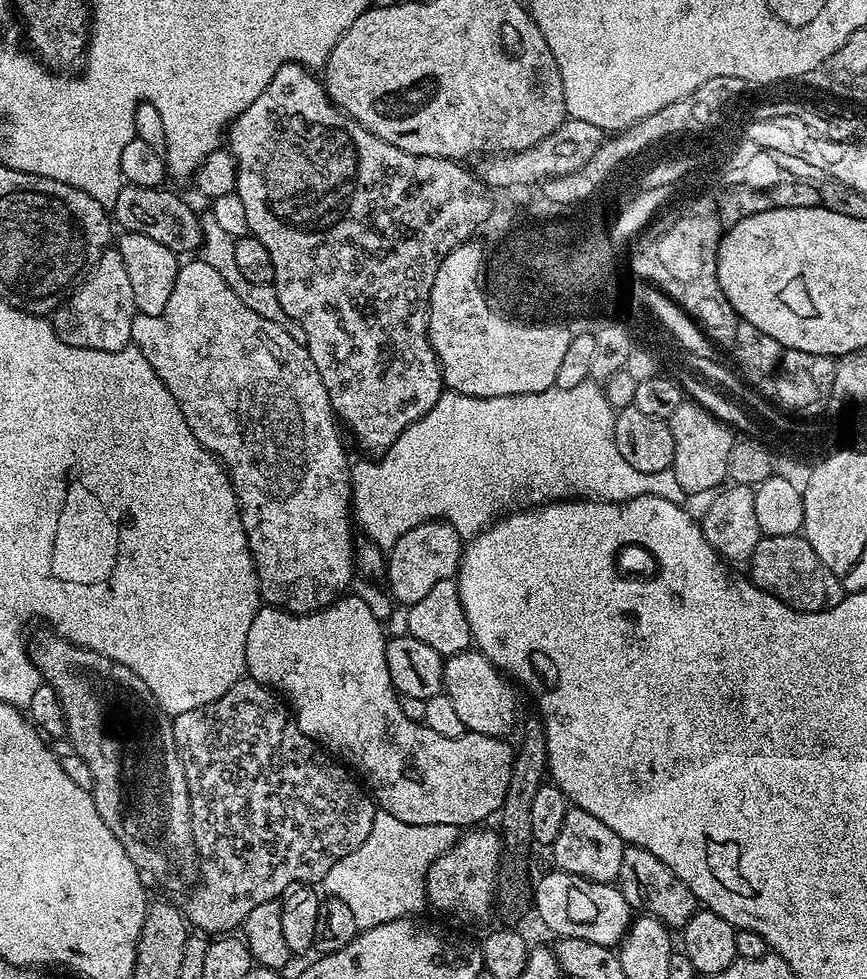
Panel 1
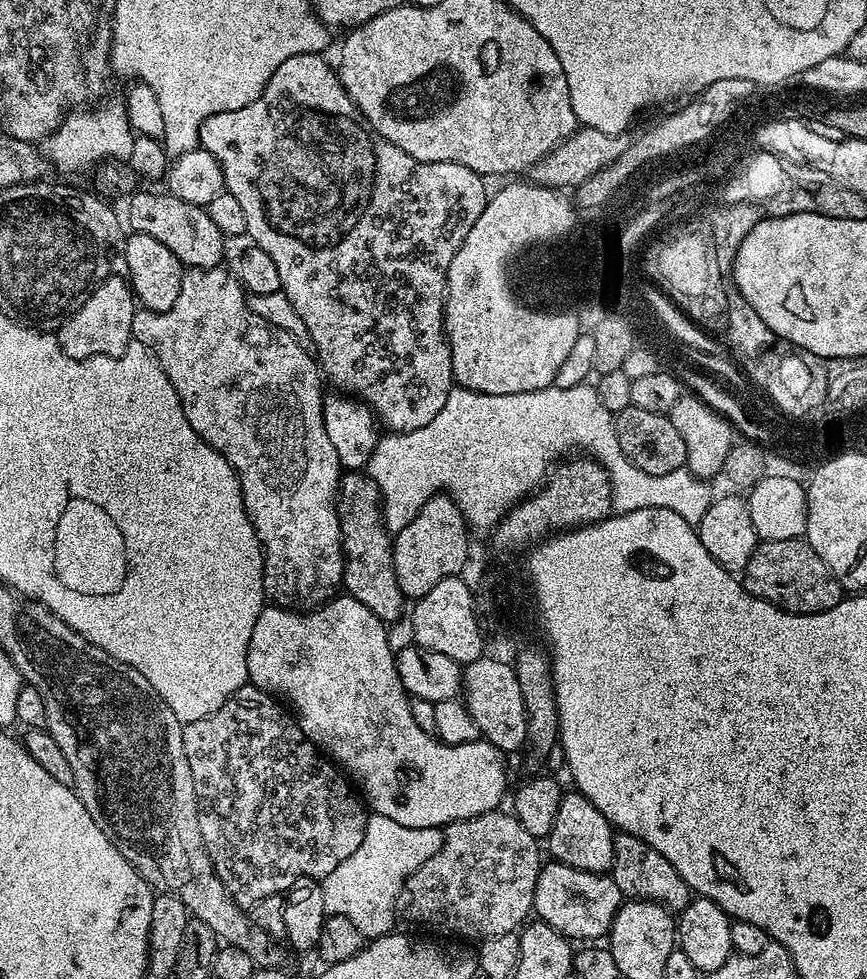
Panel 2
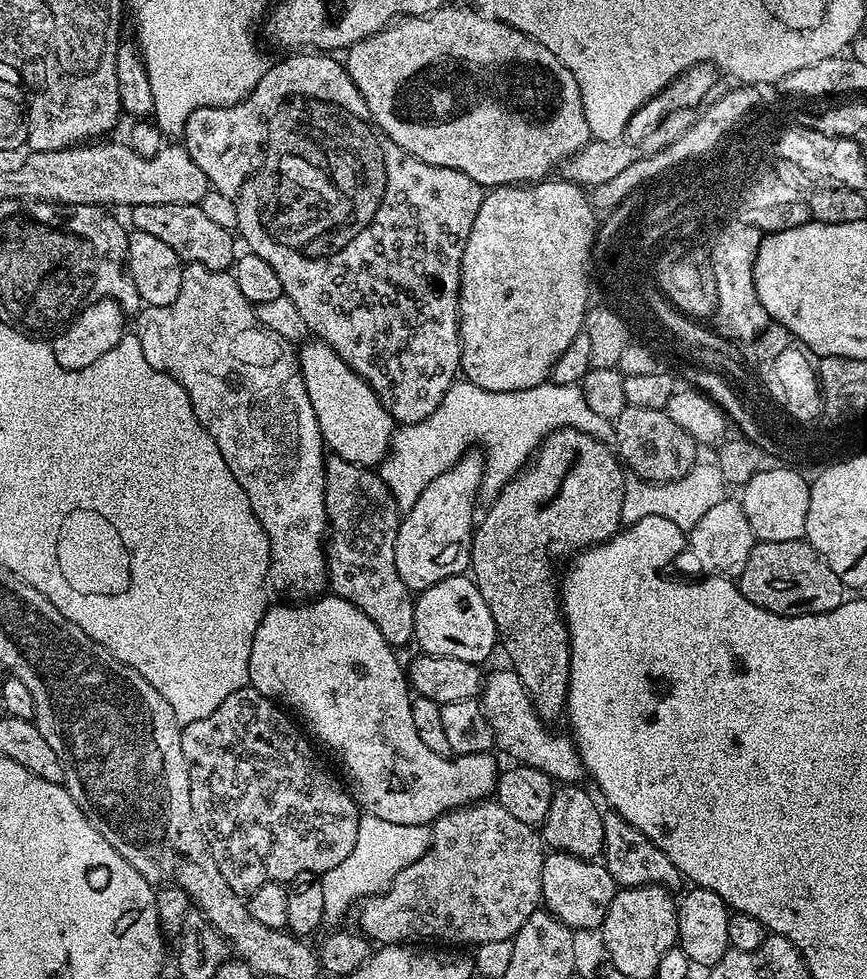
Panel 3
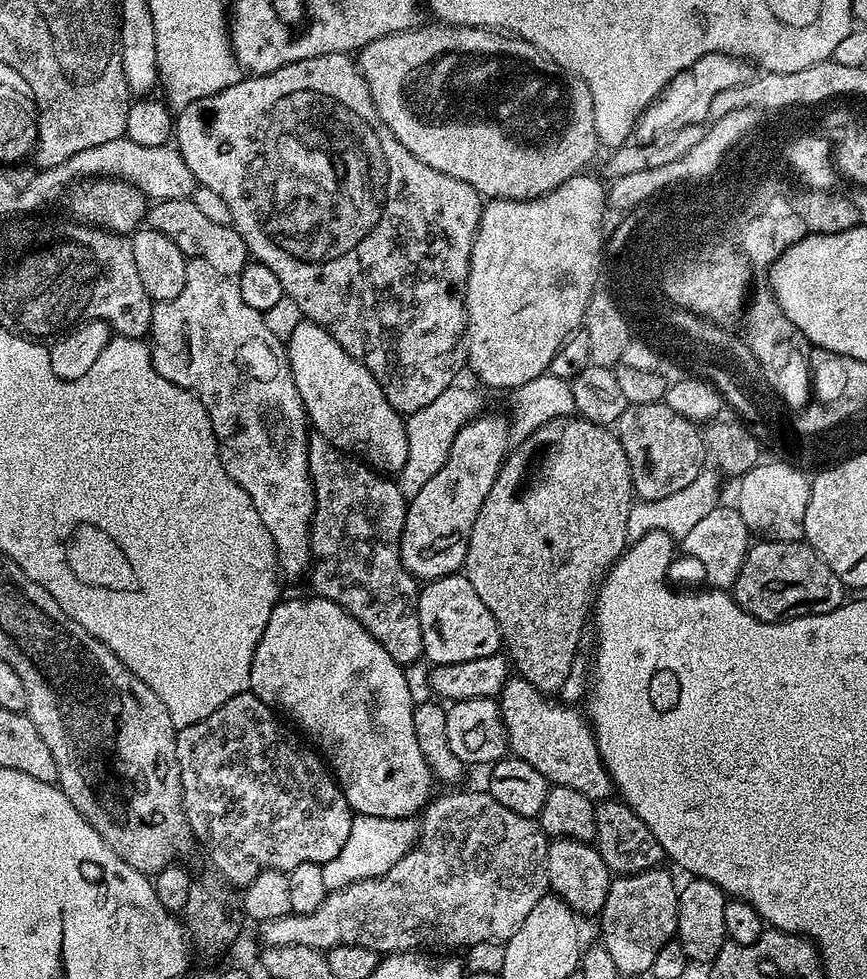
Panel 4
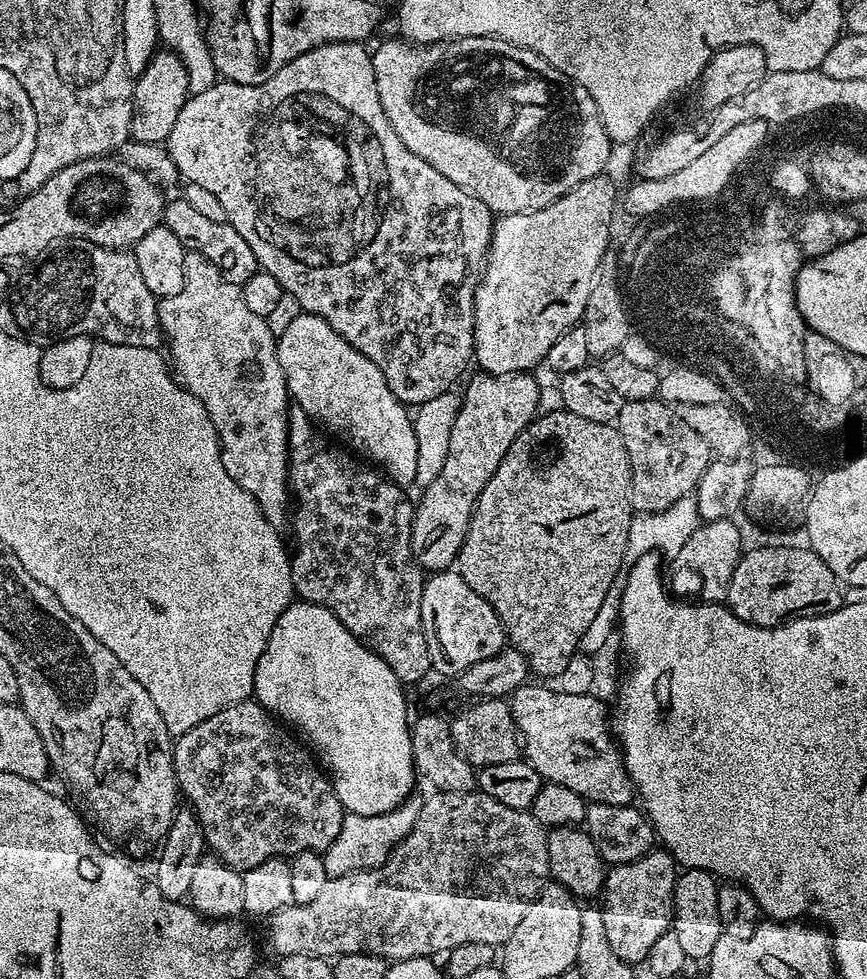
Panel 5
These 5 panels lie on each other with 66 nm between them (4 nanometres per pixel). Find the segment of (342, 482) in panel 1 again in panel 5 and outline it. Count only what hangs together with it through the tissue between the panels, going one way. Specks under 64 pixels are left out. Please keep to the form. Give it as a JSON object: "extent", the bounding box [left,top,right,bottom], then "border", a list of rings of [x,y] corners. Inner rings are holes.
{"extent":[158,251,290,529],"border":[[[185,251],[186,282],[178,294],[159,297],[158,318],[164,331],[166,348],[172,351],[170,368],[177,381],[210,414],[214,430],[220,439],[220,457],[226,474],[242,486],[258,502],[262,514],[276,529],[283,529],[286,513],[290,508],[288,483],[288,409],[290,397],[286,374],[282,374],[282,362],[278,362],[277,337],[273,336],[267,319],[253,314],[240,293],[240,285],[226,282],[214,266],[202,254]]]}

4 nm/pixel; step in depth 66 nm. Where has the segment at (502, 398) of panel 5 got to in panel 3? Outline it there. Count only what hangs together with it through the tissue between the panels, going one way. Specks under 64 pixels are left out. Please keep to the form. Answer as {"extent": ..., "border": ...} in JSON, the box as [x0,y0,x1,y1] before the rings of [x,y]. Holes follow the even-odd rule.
{"extent":[394,450,483,594],"border":[[[469,450],[450,470],[438,474],[438,478],[418,494],[418,502],[403,513],[394,542],[394,566],[398,566],[398,578],[402,578],[414,594],[469,571],[474,521],[478,516],[475,496],[481,495],[483,487],[483,451]]]}

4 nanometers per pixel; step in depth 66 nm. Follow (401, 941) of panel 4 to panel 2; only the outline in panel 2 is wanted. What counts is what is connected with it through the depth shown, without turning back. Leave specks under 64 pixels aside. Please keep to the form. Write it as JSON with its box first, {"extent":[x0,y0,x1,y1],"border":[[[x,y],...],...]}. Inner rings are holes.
{"extent":[406,810,542,942],"border":[[[504,810],[495,812],[487,812],[481,816],[474,818],[466,818],[459,820],[453,824],[447,825],[443,829],[444,841],[438,850],[438,854],[434,854],[434,858],[430,858],[426,862],[422,862],[422,866],[418,866],[418,870],[414,870],[414,874],[410,874],[406,885],[406,900],[408,896],[408,912],[420,924],[425,924],[428,928],[433,928],[436,932],[445,932],[445,937],[460,938],[456,936],[465,936],[468,940],[479,942],[486,938],[494,938],[498,934],[510,934],[516,932],[533,915],[534,909],[534,886],[538,882],[538,874],[542,867],[542,859],[540,860],[540,852],[542,856],[542,848],[538,845],[537,837],[530,834],[530,830],[526,830],[526,826],[522,826],[522,822],[516,820],[515,815],[504,813]]]}

